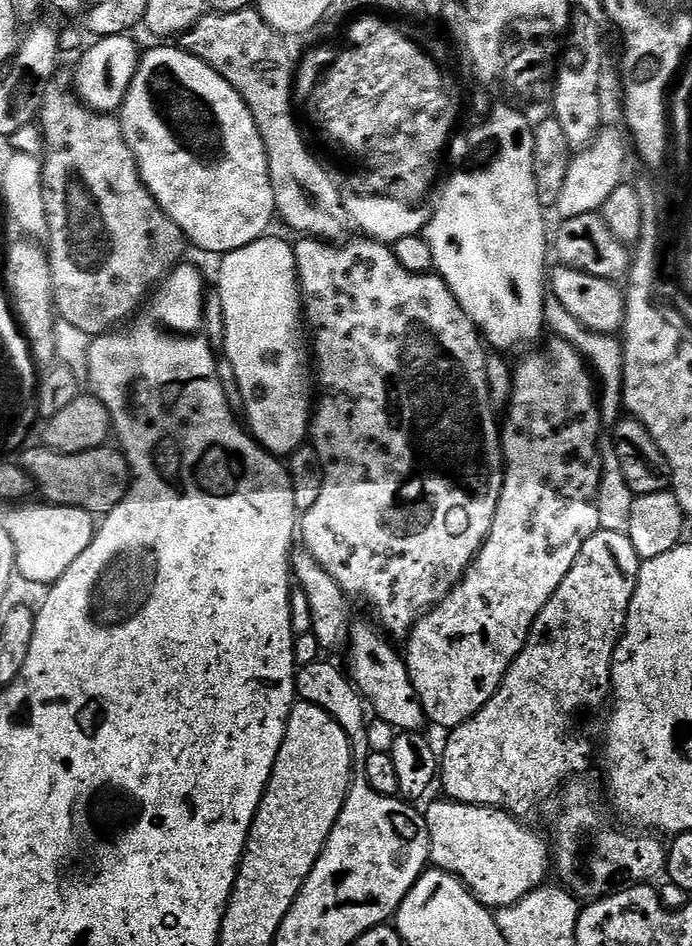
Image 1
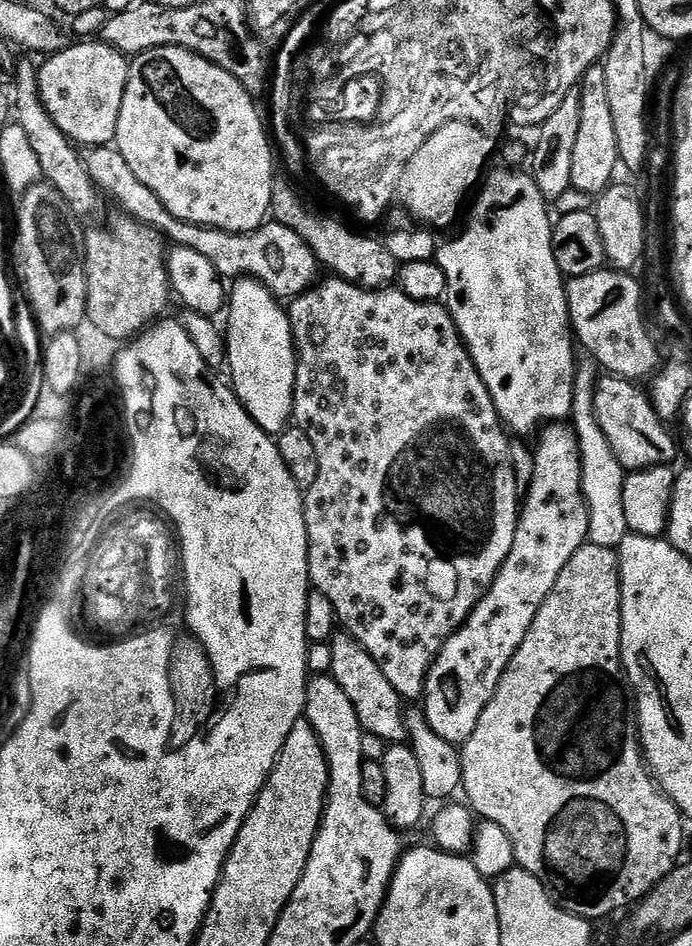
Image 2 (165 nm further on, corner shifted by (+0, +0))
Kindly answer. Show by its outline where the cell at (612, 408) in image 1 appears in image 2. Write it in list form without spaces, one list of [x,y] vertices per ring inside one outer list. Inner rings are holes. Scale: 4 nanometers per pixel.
[[[581,367],[577,371],[570,420],[576,429],[576,437],[580,443],[582,490],[590,514],[588,543],[616,550],[619,549],[621,542],[630,534],[626,522],[626,509],[622,506],[626,473],[624,467],[618,462],[618,458],[614,458],[614,450],[610,450],[610,442],[607,440],[606,433],[602,430],[602,426],[599,425],[599,420],[596,417],[594,394],[596,393],[597,379],[597,373],[592,373],[588,368]]]

